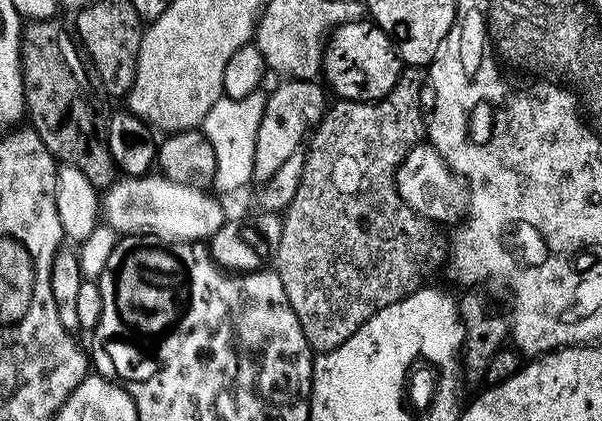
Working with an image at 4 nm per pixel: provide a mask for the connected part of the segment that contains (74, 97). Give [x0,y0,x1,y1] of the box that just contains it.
[21,17,119,188]

